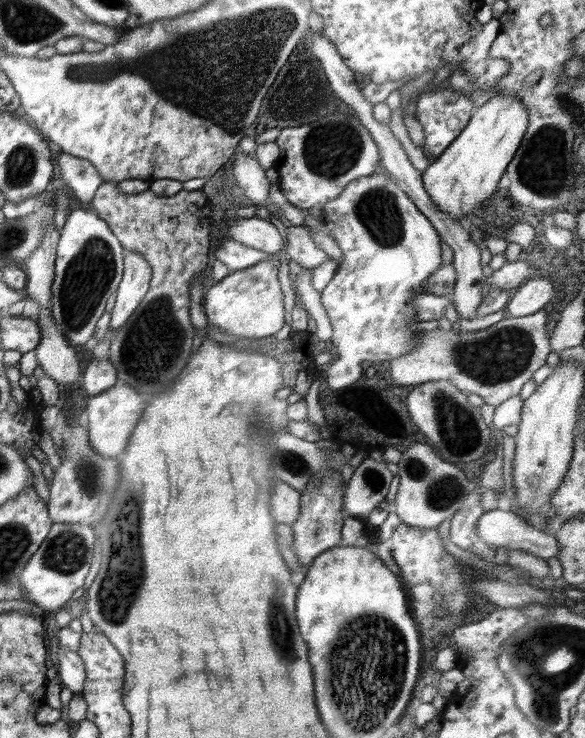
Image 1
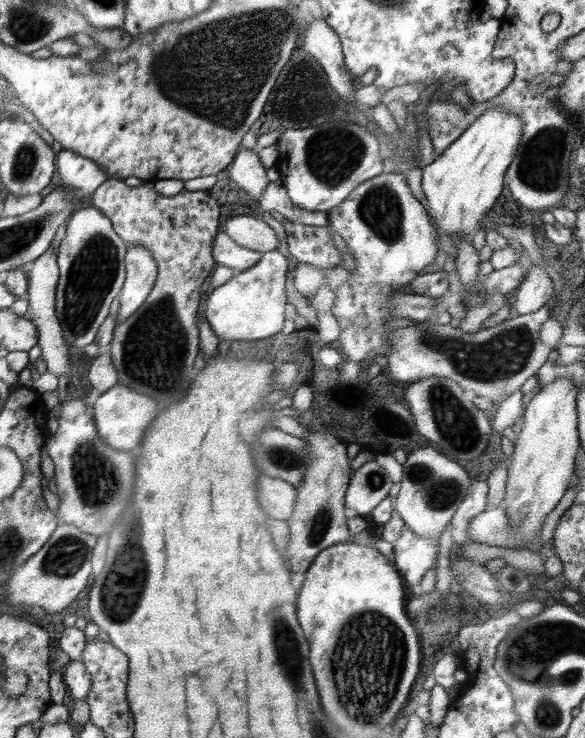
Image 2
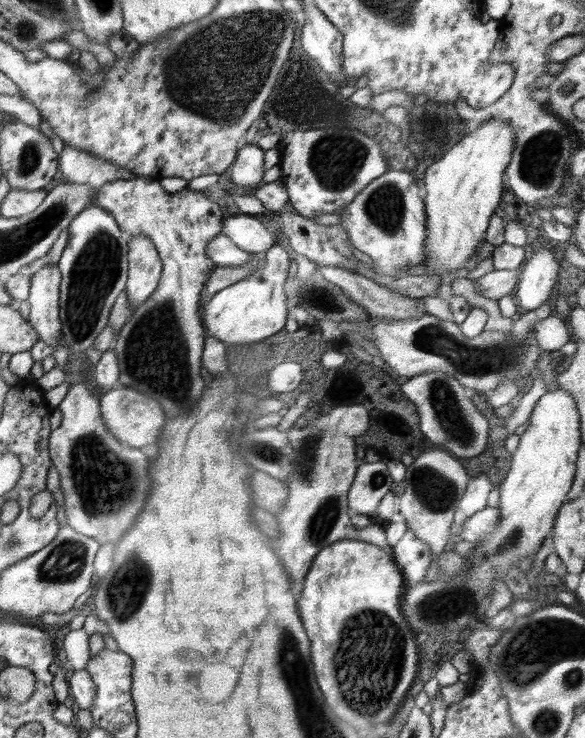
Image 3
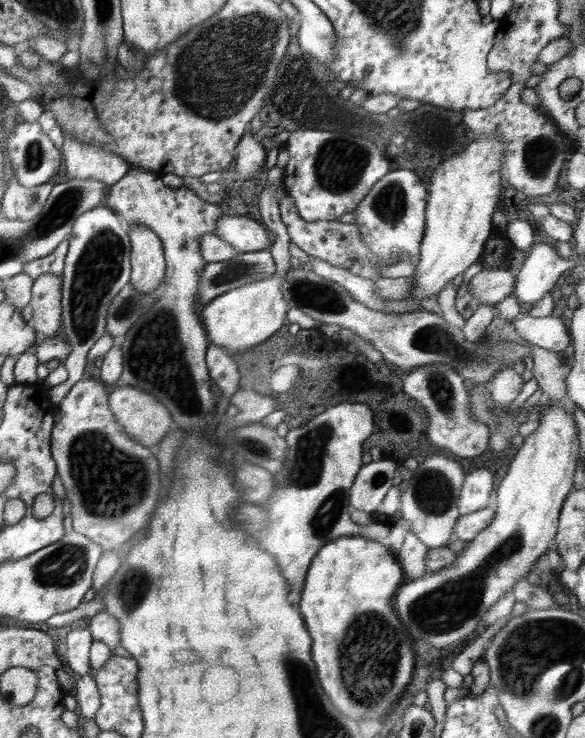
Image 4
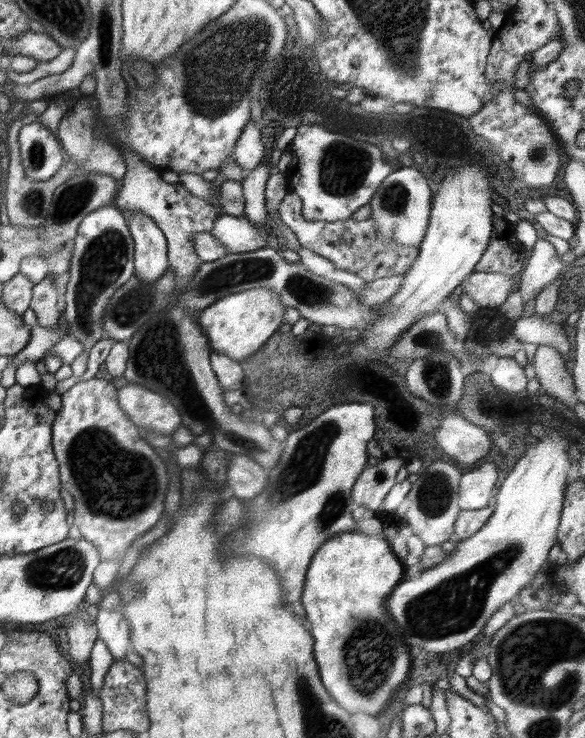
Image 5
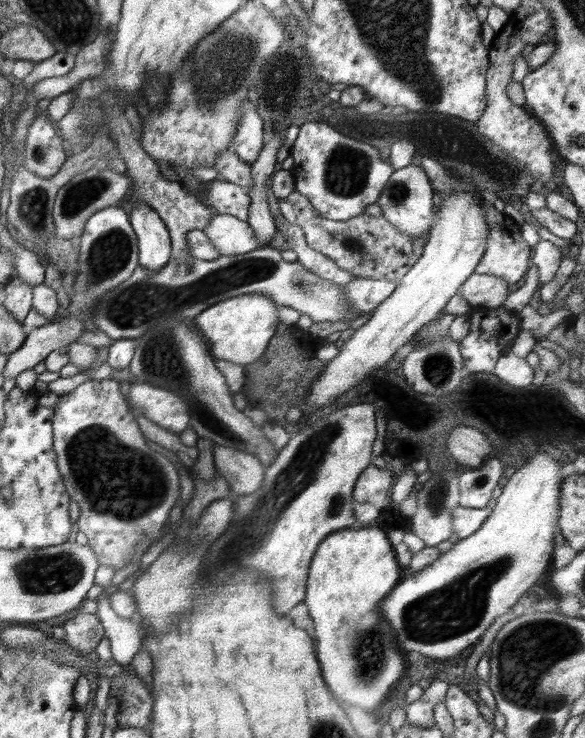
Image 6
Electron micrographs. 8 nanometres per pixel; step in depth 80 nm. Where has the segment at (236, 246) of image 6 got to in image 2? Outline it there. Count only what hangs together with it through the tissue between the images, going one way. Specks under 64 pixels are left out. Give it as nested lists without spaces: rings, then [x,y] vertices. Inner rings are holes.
[[[248,215],[229,218],[222,230],[236,244],[256,252],[278,250],[279,240],[276,232],[265,222]]]

